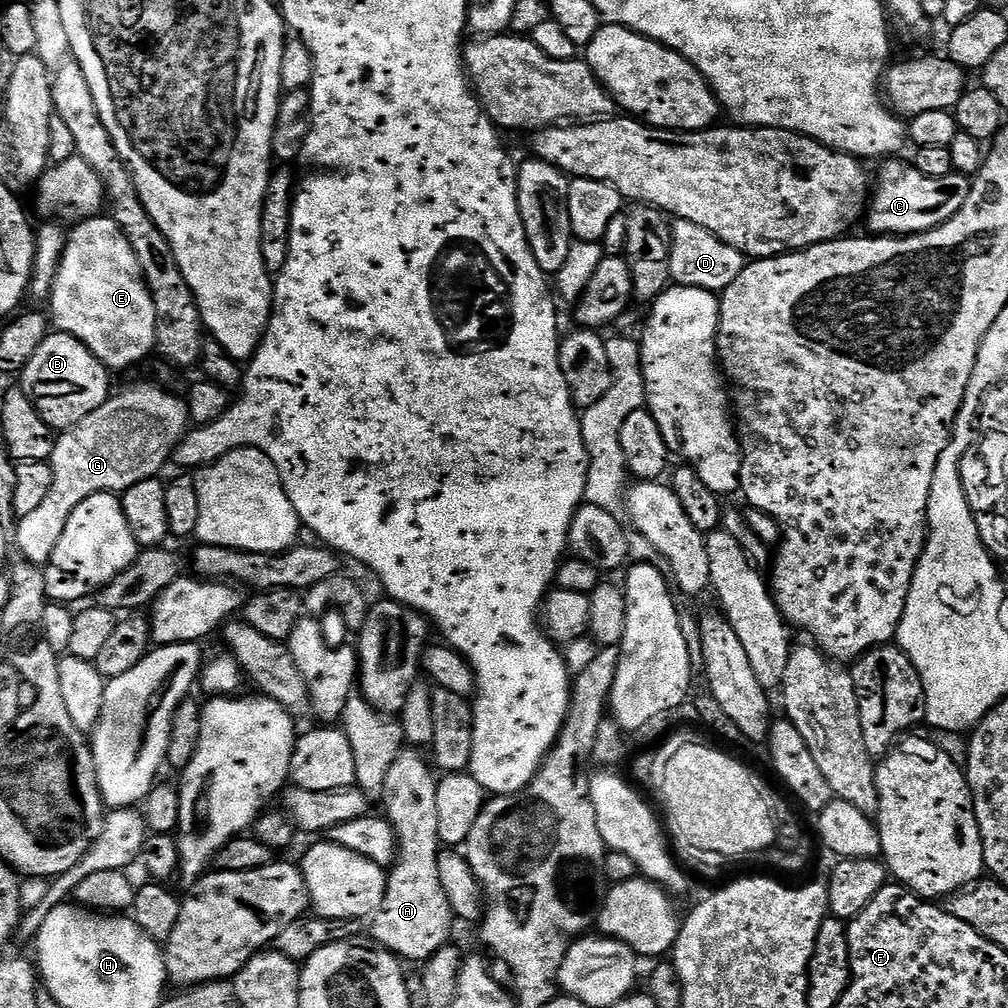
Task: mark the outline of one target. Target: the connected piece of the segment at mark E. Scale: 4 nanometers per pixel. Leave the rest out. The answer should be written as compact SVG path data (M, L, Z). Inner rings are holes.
M101 214L92 216L89 220L79 221L75 225L76 229L71 229L68 235L68 245L64 248L62 254L62 262L58 266L58 274L54 278L54 286L50 297L50 305L52 304L52 312L50 311L50 320L59 331L70 334L74 338L78 338L78 342L82 342L95 354L95 356L104 363L104 367L109 370L115 368L128 368L131 364L136 364L139 360L144 360L148 355L153 355L156 346L156 311L154 310L154 302L150 290L144 281L142 270L138 266L138 258L134 258L134 250L130 246L130 242L126 238L124 231L116 225L111 215Z

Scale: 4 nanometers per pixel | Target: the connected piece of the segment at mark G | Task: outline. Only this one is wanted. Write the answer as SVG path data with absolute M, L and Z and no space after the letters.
M140 384L125 392L109 395L108 401L94 414L86 414L82 422L65 428L57 435L51 466L54 486L34 514L19 517L14 528L14 544L20 547L27 563L43 566L48 563L70 514L78 502L86 502L99 492L123 494L138 482L155 480L160 471L175 457L176 447L189 431L190 417L187 403L172 392L163 392L152 384Z

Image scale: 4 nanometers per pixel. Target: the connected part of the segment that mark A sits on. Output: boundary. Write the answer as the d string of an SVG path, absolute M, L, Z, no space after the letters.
M411 746L401 748L394 762L390 762L382 797L383 815L392 824L392 830L396 835L398 862L393 864L387 873L386 894L382 898L382 906L371 917L370 936L379 947L387 948L393 956L404 962L407 960L423 962L430 959L443 944L449 943L451 936L448 935L452 932L452 924L454 925L450 900L446 898L446 890L442 890L442 878L438 878L438 858L442 851L438 834L438 790L436 789L438 776L429 757L425 756L415 752Z

